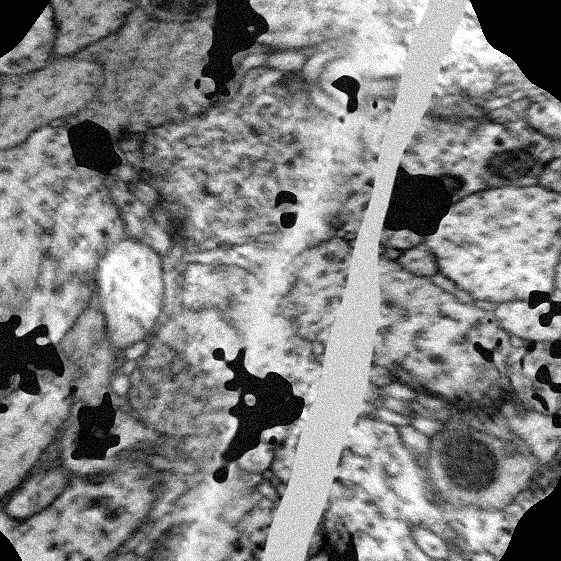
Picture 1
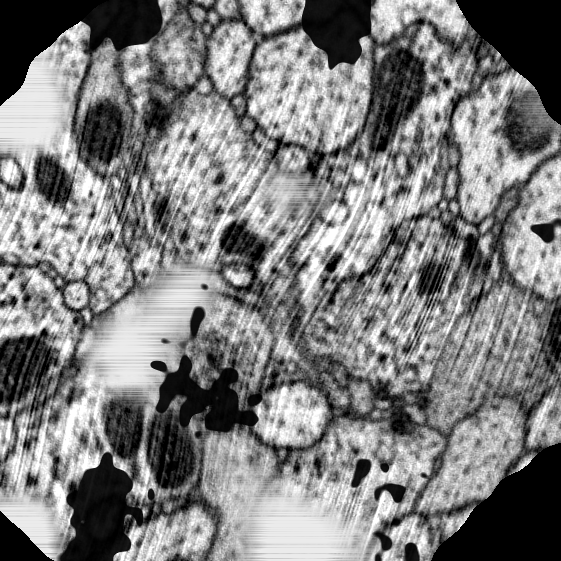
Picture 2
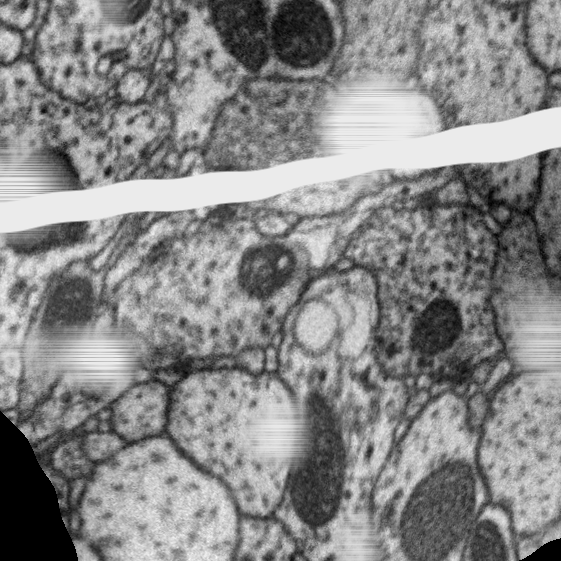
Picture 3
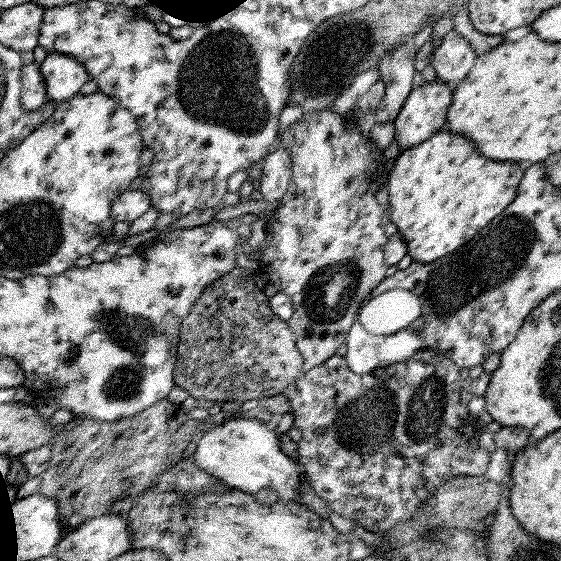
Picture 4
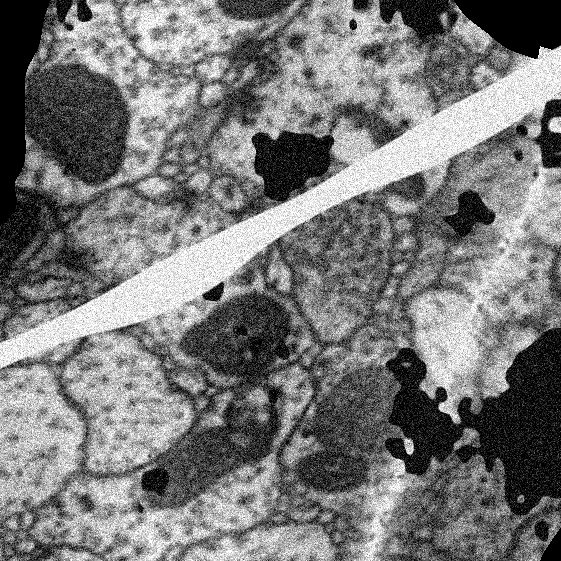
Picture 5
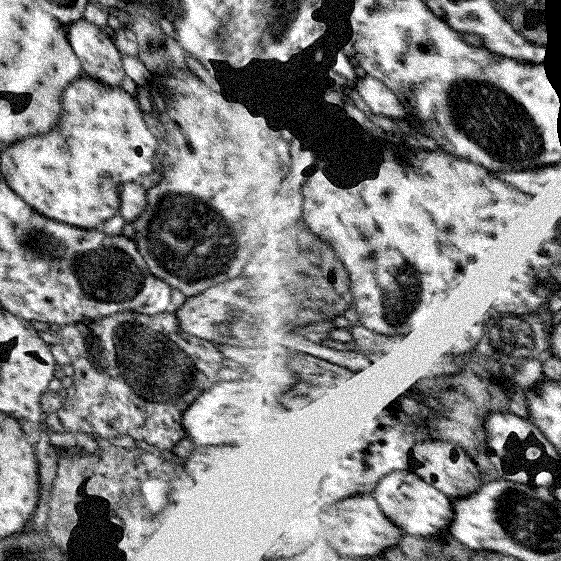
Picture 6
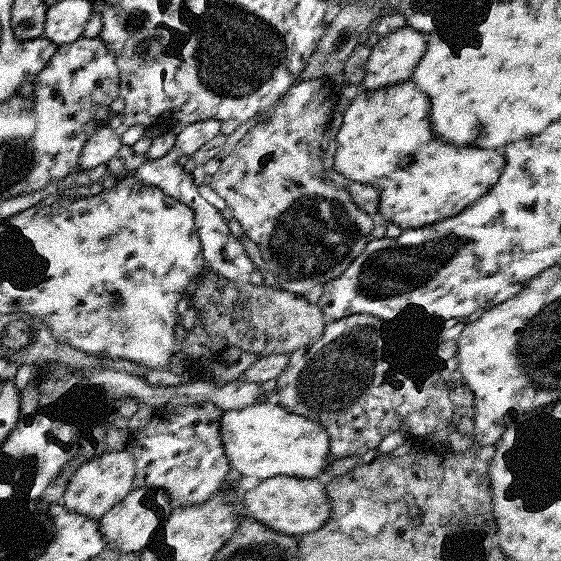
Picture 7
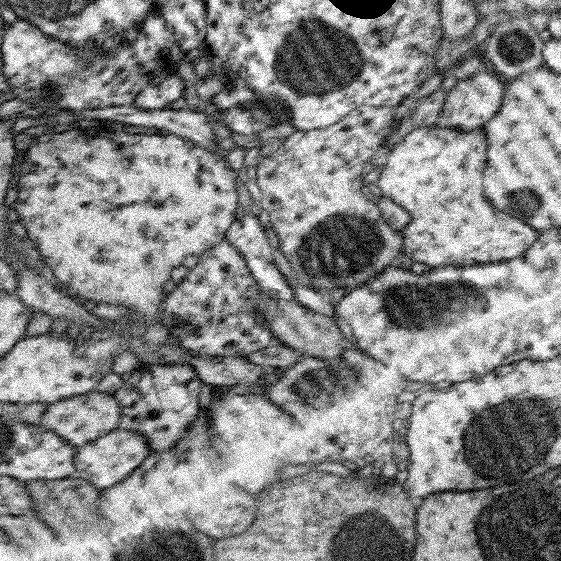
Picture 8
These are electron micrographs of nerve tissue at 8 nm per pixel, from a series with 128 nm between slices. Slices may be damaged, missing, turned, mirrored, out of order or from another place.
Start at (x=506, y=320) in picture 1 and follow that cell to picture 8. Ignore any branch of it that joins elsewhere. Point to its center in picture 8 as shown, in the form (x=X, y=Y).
(x=470, y=103)

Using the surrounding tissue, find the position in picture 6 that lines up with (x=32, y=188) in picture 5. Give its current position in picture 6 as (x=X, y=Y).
(x=205, y=10)

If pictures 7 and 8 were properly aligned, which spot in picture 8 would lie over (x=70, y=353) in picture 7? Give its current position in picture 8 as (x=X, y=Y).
(x=70, y=296)

